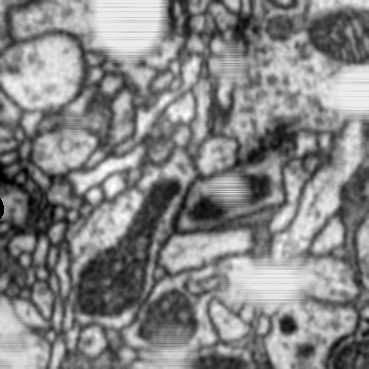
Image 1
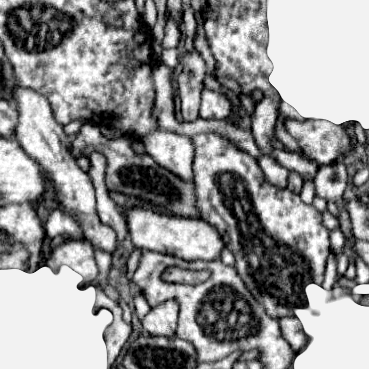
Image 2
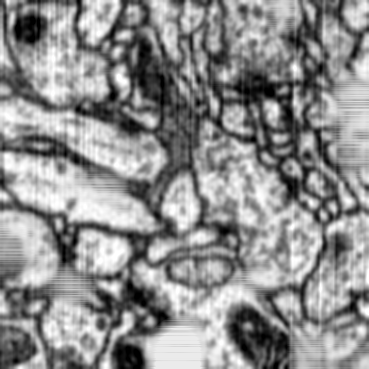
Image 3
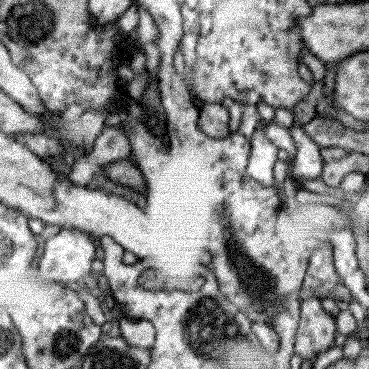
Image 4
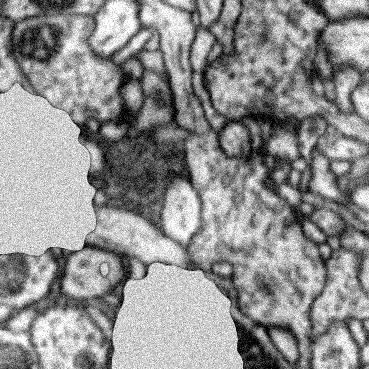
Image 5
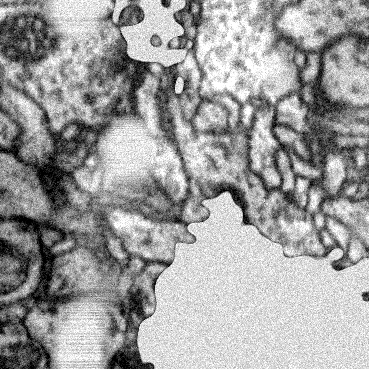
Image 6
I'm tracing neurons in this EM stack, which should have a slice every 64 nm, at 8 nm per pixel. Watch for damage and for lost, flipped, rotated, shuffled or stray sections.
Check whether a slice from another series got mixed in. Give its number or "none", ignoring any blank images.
none

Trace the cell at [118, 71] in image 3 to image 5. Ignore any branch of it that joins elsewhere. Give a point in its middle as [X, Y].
[131, 92]

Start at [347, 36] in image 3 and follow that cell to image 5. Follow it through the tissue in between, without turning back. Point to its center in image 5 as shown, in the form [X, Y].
[347, 81]

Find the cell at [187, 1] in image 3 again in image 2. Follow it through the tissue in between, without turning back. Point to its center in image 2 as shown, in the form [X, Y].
[192, 80]

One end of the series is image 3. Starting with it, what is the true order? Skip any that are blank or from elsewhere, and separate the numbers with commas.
3, 5, 4, 6, 2, 1

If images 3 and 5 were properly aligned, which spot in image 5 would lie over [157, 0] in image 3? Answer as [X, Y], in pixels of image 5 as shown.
[169, 22]

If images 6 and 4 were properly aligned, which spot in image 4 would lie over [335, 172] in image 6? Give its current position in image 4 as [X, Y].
[328, 183]

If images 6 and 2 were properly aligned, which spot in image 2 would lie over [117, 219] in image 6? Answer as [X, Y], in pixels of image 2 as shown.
[122, 209]

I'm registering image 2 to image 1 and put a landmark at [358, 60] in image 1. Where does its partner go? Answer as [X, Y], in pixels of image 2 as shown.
[33, 51]

